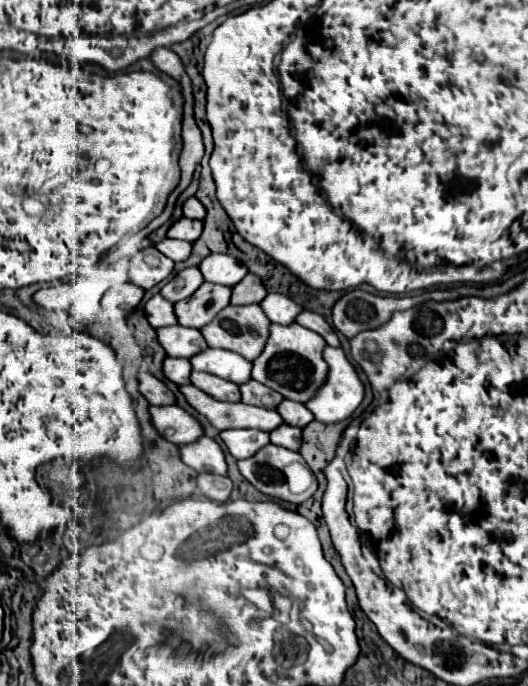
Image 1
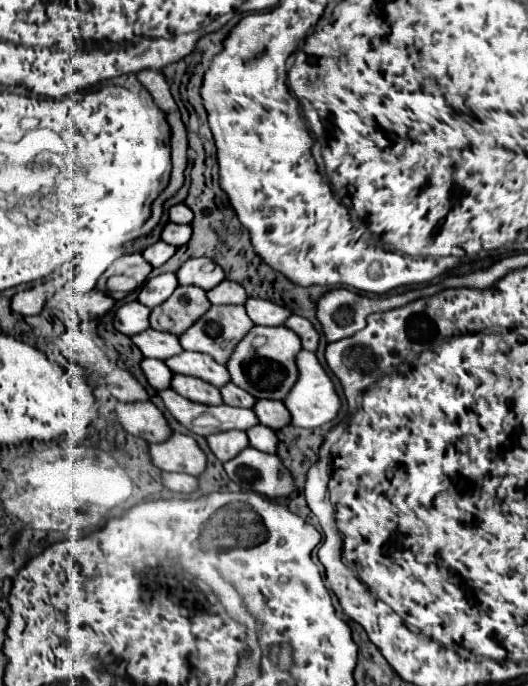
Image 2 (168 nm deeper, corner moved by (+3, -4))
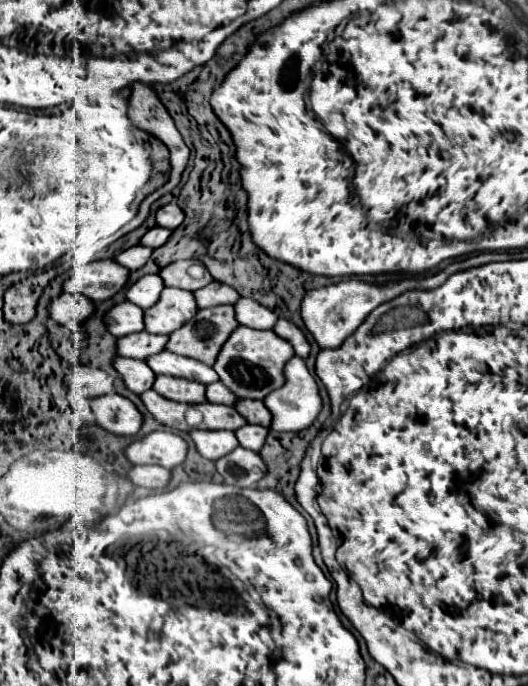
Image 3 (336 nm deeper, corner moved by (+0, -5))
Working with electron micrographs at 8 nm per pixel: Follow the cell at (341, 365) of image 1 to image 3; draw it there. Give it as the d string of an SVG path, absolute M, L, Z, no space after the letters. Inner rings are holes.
M294 355L288 363L286 363L286 383L284 387L280 387L278 391L272 391L266 399L264 405L270 409L272 413L272 431L304 431L308 429L314 419L320 415L322 411L322 397L320 397L320 389L318 383L314 381L314 377L310 375L306 361L298 355Z

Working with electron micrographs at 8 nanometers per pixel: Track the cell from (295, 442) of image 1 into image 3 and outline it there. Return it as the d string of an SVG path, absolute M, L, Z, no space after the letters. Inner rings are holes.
M244 425L236 431L236 437L238 437L240 445L250 449L250 451L260 451L262 443L266 441L266 435L268 435L268 429L258 427L258 425Z

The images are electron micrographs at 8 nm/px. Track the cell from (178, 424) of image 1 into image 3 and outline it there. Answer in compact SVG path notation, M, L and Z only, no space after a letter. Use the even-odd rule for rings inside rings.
M118 393L94 399L92 411L96 415L98 425L114 435L134 437L144 423L144 417L138 407Z

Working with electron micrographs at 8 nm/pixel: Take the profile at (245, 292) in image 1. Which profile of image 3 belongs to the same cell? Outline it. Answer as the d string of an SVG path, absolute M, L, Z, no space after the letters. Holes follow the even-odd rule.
M212 281L210 285L198 289L194 293L194 297L196 297L200 309L216 307L216 305L234 305L240 299L240 295L238 295L238 291L234 287L224 285L220 281Z

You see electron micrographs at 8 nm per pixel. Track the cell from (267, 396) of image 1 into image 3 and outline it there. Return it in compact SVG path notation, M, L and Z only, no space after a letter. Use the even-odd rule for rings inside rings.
M220 381L206 387L206 397L210 403L220 403L220 405L234 405L238 401L238 397L234 393L230 393L228 387Z

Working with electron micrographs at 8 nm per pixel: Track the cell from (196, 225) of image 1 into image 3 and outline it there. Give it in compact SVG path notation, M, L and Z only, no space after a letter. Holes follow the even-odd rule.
M154 227L154 229L150 229L150 231L148 231L148 233L142 237L142 245L152 247L152 249L162 247L162 243L166 243L166 239L170 239L170 235L172 235L172 233L174 233L172 229Z

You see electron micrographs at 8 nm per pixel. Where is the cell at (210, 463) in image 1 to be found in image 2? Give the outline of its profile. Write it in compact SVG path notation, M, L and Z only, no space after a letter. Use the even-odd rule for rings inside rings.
M173 432L165 442L149 444L153 466L165 472L185 472L199 476L205 470L207 458L191 436Z

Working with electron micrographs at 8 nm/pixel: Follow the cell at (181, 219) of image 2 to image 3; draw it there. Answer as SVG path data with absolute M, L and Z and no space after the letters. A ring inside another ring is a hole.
M176 201L164 205L158 213L156 213L156 221L160 227L168 227L168 229L176 229L178 225L182 225L186 219L184 211L178 207Z

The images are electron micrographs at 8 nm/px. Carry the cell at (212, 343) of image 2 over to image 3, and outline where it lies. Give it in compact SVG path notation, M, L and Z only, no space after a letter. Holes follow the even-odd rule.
M218 305L200 309L186 325L170 335L168 351L198 359L206 365L214 365L218 351L240 323L234 319L232 305Z

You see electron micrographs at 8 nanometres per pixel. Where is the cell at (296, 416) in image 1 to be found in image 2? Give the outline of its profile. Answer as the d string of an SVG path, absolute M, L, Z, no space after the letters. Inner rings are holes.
M257 400L253 406L253 412L257 414L263 426L269 426L273 430L287 426L291 420L287 414L287 408L279 400Z

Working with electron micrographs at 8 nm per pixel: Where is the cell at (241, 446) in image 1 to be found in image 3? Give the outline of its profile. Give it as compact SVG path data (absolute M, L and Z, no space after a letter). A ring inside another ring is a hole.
M194 429L190 431L196 449L202 457L206 459L220 459L222 455L228 455L230 451L234 451L238 447L238 439L232 431L202 431L202 429Z

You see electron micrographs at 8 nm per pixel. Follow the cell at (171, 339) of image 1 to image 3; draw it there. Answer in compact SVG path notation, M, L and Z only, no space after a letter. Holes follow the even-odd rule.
M148 331L142 333L130 333L118 339L118 355L134 357L134 359L148 359L150 355L156 355L166 349L168 335L152 335Z

